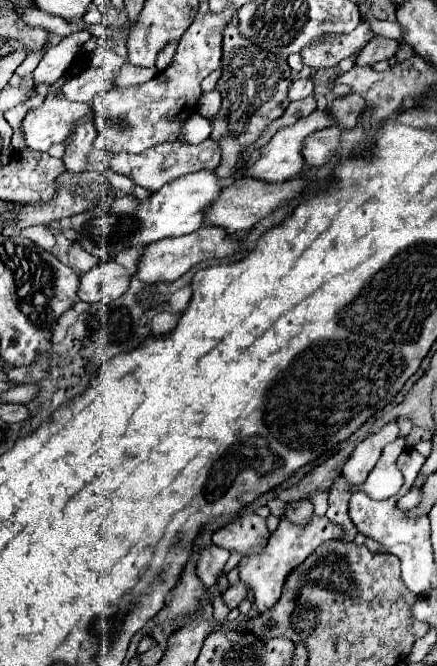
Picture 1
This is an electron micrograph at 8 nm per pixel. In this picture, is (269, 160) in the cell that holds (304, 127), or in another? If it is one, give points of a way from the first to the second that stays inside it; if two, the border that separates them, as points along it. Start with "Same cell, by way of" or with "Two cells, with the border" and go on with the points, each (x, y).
Same cell, by way of (290, 145)

